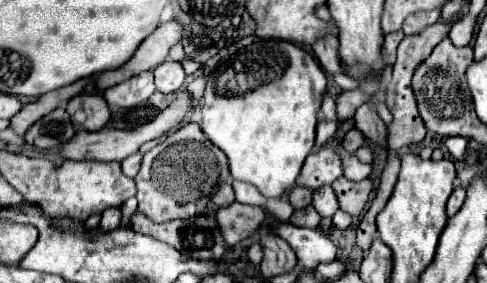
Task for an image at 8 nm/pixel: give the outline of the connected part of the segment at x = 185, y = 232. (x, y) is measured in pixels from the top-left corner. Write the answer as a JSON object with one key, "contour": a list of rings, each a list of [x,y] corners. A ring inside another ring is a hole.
{"contour":[[[207,209],[205,215],[195,219],[175,219],[167,223],[153,223],[137,211],[131,217],[131,229],[137,233],[151,235],[197,259],[213,259],[213,247],[215,247],[213,215],[215,215],[215,209]]]}

